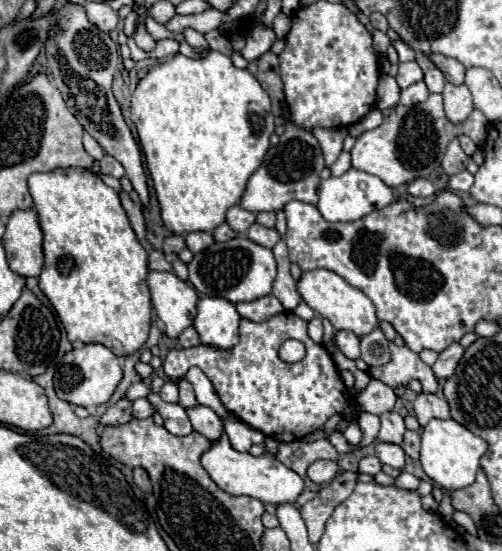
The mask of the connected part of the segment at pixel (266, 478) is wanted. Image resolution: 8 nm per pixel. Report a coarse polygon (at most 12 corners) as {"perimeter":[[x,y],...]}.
{"perimeter":[[226,436],[202,454],[232,496],[296,502],[304,480],[272,454],[238,452]]}

